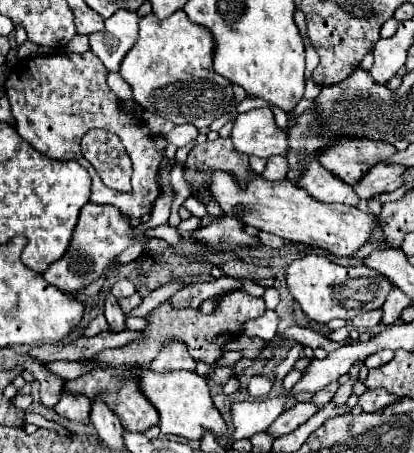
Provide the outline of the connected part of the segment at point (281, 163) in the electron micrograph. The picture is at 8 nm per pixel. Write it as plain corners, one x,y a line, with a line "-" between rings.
271,157
267,159
267,165
265,165
265,171
263,171
263,177
267,181
281,181
285,179
289,167
287,167
287,159
285,157

